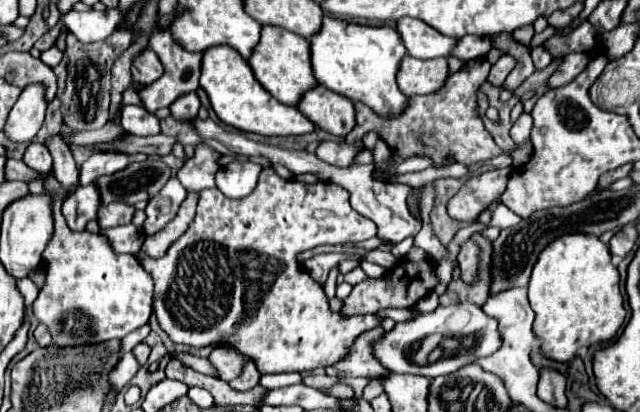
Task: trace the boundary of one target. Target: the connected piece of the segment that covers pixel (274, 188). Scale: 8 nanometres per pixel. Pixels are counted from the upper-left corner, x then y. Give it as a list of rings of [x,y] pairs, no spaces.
[[[265,167],[259,175],[257,187],[243,199],[229,199],[219,189],[201,191],[195,219],[191,221],[187,231],[171,243],[167,253],[161,259],[151,259],[140,250],[137,257],[155,279],[153,311],[161,329],[173,343],[203,347],[229,341],[241,353],[251,357],[259,373],[263,375],[287,371],[301,373],[345,359],[349,343],[353,343],[359,333],[381,323],[379,317],[367,313],[377,313],[385,307],[410,308],[439,283],[433,261],[426,260],[416,264],[401,259],[399,265],[381,279],[365,279],[363,283],[353,287],[343,309],[343,313],[347,313],[349,317],[331,311],[323,285],[311,279],[311,275],[299,263],[295,263],[297,253],[313,249],[317,245],[359,243],[363,239],[369,239],[371,235],[377,235],[377,225],[351,209],[349,191],[345,191],[343,187],[321,181],[313,185],[293,179],[285,181],[271,167]]]

